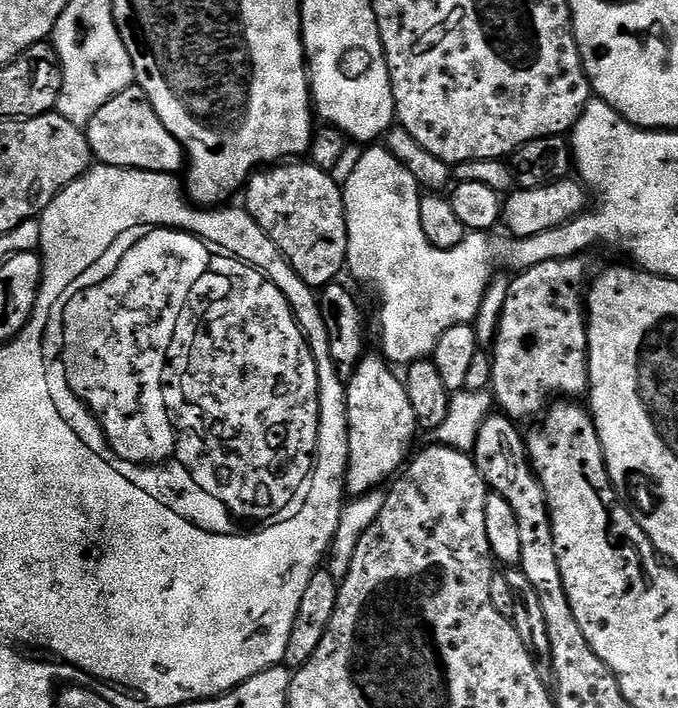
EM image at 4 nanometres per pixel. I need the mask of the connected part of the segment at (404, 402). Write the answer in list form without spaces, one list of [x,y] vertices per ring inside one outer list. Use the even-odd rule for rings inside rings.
[[[368,354],[346,384],[348,469],[344,471],[343,481],[347,495],[352,498],[379,489],[383,480],[391,481],[405,467],[413,451],[412,439],[418,435],[414,410],[410,407],[410,398],[406,398],[403,379],[391,371],[395,372],[383,355]]]

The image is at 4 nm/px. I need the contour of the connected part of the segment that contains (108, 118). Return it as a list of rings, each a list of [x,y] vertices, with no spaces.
[[[138,86],[114,94],[86,126],[86,135],[92,155],[106,167],[133,168],[144,172],[170,172],[180,174],[185,171],[186,157],[184,147],[162,126],[162,118],[150,106],[150,98]]]

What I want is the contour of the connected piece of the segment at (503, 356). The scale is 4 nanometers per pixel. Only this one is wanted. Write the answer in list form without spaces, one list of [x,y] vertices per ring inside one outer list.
[[[580,256],[569,260],[551,260],[530,266],[511,277],[512,285],[500,308],[500,325],[496,328],[496,345],[490,348],[492,383],[490,391],[503,415],[523,422],[527,416],[539,417],[550,401],[561,392],[564,398],[580,398],[588,391],[588,321],[586,289],[590,284],[588,264]]]

